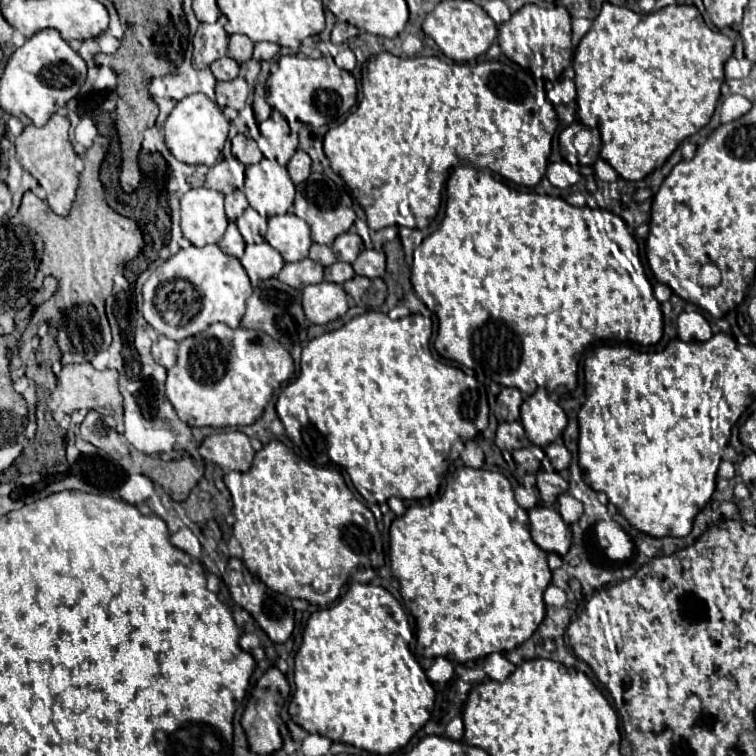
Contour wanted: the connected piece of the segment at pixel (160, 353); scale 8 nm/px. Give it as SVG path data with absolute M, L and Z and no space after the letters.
M159 336L157 342L153 344L153 356L165 368L171 368L175 364L177 352L179 352L179 344L167 336Z

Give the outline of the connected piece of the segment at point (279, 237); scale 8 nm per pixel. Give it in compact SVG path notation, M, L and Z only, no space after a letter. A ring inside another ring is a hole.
M295 214L269 218L269 230L265 234L265 240L283 256L285 262L299 262L309 256L309 226Z

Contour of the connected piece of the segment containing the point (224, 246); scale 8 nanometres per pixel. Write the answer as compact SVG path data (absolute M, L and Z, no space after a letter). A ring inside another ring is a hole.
M231 222L223 240L219 242L219 248L229 254L229 256L235 256L235 258L241 258L243 256L243 248L245 248L245 242L243 242L243 236L239 234L237 226Z

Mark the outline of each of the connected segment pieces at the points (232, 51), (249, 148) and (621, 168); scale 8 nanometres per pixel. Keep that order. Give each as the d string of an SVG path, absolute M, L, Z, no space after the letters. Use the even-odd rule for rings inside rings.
M231 34L231 42L229 42L229 58L233 58L235 62L239 62L239 64L243 64L243 62L247 62L249 58L251 58L251 54L253 54L253 42L247 38L247 36L243 36L243 34Z
M237 134L237 136L231 140L231 144L233 144L233 154L235 154L235 158L237 158L241 164L245 164L245 166L257 164L257 162L263 158L263 154L261 154L261 150L257 148L255 140L249 138L249 136Z
M605 2L599 16L595 18L591 30L583 36L583 40L579 42L577 50L575 50L575 60L573 60L573 68L575 68L575 86L577 86L577 116L579 120L583 122L583 126L589 126L589 128L597 128L599 134L601 134L601 158L605 162L609 162L623 180L641 180L645 178L647 174L651 174L653 170L661 168L665 164L665 160L673 154L673 150L691 134L695 134L697 130L701 130L713 116L715 112L715 106L717 106L717 100L719 100L719 88L725 80L725 72L723 72L723 66L727 62L727 58L733 54L733 42L721 34L721 32L715 32L711 30L703 16L699 14L699 10L695 6L679 6L679 4L671 4L671 6L665 6L657 12L651 12L651 14L635 14L633 10L629 8L623 8L623 6L615 6L615 4L609 4Z

